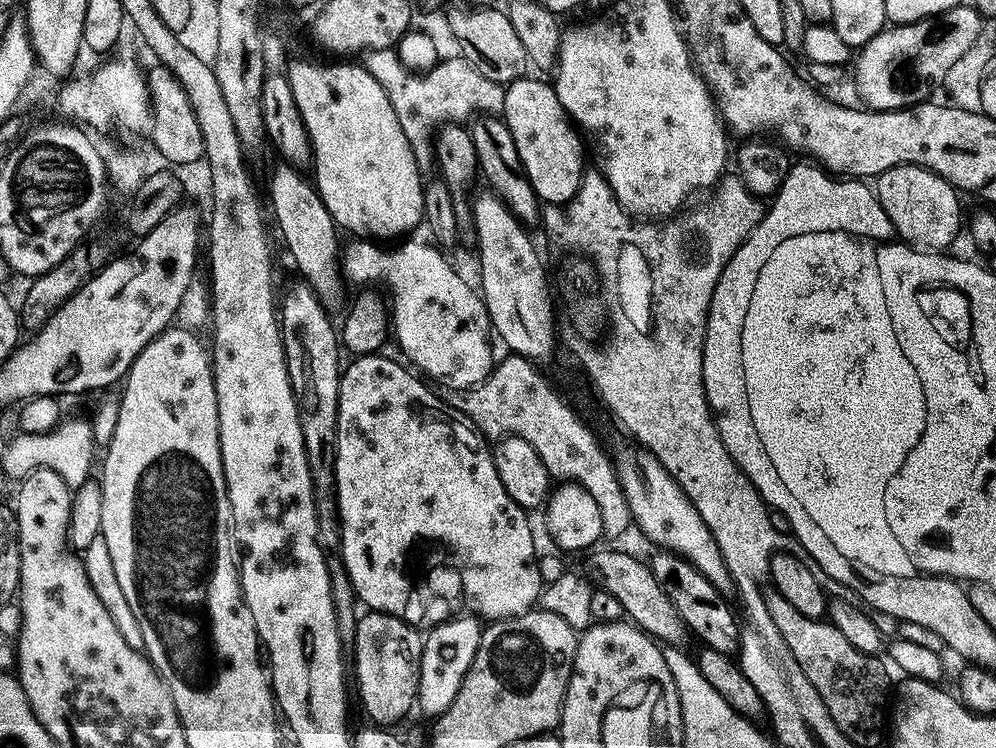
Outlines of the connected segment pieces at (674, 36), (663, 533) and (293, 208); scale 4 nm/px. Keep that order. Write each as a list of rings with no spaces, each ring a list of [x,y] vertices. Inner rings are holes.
[[[671,3],[664,4],[612,4],[597,20],[589,24],[576,24],[572,29],[563,33],[560,43],[559,63],[554,69],[554,87],[562,106],[568,112],[568,118],[576,125],[586,141],[587,147],[596,155],[595,167],[601,176],[606,178],[610,190],[614,192],[618,202],[631,217],[643,222],[667,222],[685,207],[684,204],[695,192],[704,192],[715,189],[724,179],[728,168],[728,136],[723,116],[720,115],[720,106],[716,103],[712,89],[703,76],[696,71],[691,52],[688,50],[688,41],[678,23],[676,9]]]
[[[639,446],[631,447],[615,453],[614,463],[620,485],[632,511],[635,527],[640,527],[645,538],[657,544],[657,549],[673,552],[683,560],[689,560],[715,588],[727,593],[733,587],[732,576],[728,573],[722,550],[714,534],[710,534],[706,522],[702,522],[702,516],[698,514],[698,510],[694,510],[690,498],[686,498],[678,482],[674,482],[672,475],[662,466],[662,462],[658,462],[656,456],[645,452]]]
[[[280,164],[279,167],[273,172],[270,178],[270,200],[272,202],[272,208],[276,216],[276,224],[280,227],[280,236],[284,239],[284,244],[288,247],[288,252],[292,255],[292,260],[296,263],[296,268],[301,272],[299,274],[307,283],[312,287],[313,291],[316,292],[320,300],[323,301],[325,305],[331,306],[331,304],[336,304],[344,296],[344,288],[346,289],[345,281],[342,279],[342,243],[340,244],[339,240],[336,238],[336,232],[338,233],[338,225],[336,219],[326,210],[325,203],[322,202],[320,193],[317,192],[315,187],[308,181],[304,180],[305,176],[301,171],[298,171],[292,165]]]

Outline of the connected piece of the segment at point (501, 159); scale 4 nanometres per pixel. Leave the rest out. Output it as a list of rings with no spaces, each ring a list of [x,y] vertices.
[[[482,114],[471,123],[470,131],[481,175],[486,176],[493,185],[491,186],[493,191],[506,203],[521,223],[528,226],[533,226],[534,223],[537,225],[542,218],[542,202],[538,199],[536,191],[530,186],[528,177],[523,172],[518,148],[508,125],[501,117]]]

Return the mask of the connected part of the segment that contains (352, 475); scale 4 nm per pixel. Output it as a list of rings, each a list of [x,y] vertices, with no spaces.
[[[375,354],[353,359],[353,364],[349,368],[347,365],[340,377],[337,440],[334,451],[335,499],[339,523],[344,523],[340,528],[340,556],[344,559],[342,567],[349,576],[357,601],[363,607],[365,604],[365,609],[396,616],[417,630],[431,630],[453,619],[452,599],[460,591],[464,591],[465,602],[477,612],[473,613],[481,621],[513,620],[526,615],[541,603],[546,589],[540,573],[538,555],[536,556],[536,536],[532,533],[531,522],[528,521],[529,513],[506,492],[495,468],[493,449],[476,425],[445,401],[444,405],[442,401],[436,400],[435,394],[427,388],[429,385],[415,371],[409,370],[399,359],[391,360],[384,355]]]

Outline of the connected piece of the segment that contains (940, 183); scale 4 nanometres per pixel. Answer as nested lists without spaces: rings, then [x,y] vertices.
[[[898,166],[894,170],[886,170],[878,177],[874,184],[874,191],[880,199],[882,210],[891,220],[897,235],[911,247],[917,247],[921,251],[949,251],[949,248],[958,238],[962,226],[960,214],[961,193],[942,177],[932,173],[930,169],[922,169],[918,166]]]

